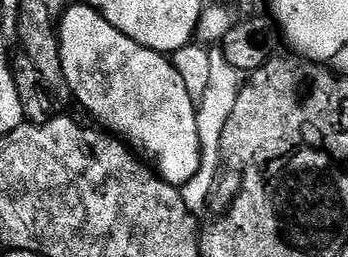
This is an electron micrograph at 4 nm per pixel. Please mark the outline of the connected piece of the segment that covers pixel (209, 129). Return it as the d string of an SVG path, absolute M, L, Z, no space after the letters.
M220 48L210 50L210 59L212 60L212 73L208 92L204 92L198 107L198 128L202 135L202 144L204 147L204 157L202 168L192 181L187 182L181 187L182 198L186 201L186 206L191 212L205 211L208 205L208 199L214 189L216 175L220 170L220 151L222 148L222 133L224 124L232 116L232 108L236 108L238 94L244 85L244 78L236 68L225 59L225 53Z

